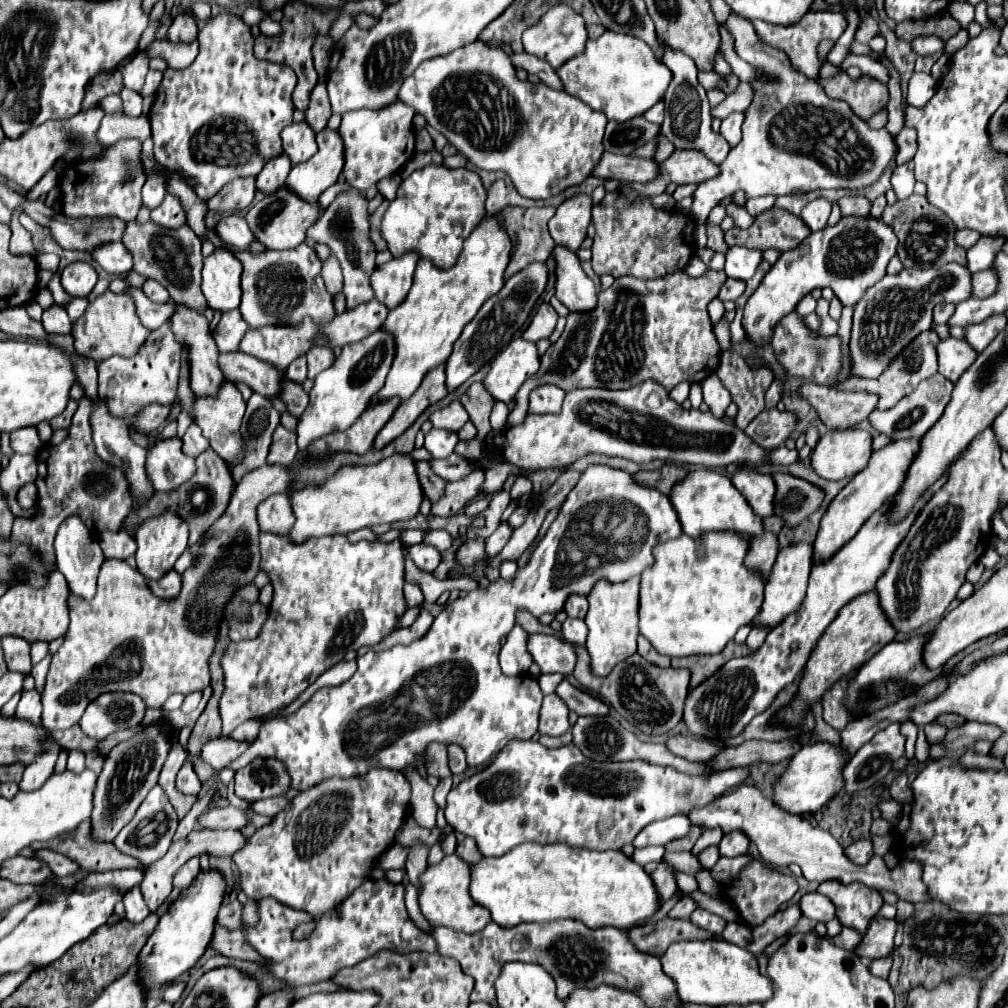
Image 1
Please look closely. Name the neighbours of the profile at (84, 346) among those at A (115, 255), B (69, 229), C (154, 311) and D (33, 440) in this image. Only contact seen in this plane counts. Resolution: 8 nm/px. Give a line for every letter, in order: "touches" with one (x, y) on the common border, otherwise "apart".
A: apart
B: apart
C: touches (136, 313)
D: apart

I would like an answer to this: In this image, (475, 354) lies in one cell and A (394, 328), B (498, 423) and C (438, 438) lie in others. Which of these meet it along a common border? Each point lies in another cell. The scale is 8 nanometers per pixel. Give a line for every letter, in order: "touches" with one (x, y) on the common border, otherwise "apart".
A: touches (471, 320)
B: apart
C: apart

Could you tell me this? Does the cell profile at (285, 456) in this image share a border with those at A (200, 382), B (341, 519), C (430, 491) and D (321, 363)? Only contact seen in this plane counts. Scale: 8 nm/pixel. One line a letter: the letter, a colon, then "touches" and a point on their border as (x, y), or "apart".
A: apart
B: apart
C: apart
D: apart

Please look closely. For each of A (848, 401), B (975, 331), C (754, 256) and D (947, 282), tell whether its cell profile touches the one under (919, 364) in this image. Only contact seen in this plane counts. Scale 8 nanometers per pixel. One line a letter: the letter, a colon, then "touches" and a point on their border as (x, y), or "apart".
A: touches (850, 391)
B: apart
C: apart
D: touches (893, 356)

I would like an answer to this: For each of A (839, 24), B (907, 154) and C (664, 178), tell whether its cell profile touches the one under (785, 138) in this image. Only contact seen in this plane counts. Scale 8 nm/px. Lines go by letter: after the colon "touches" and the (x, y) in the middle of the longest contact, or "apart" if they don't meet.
A: touches (782, 50)
B: touches (897, 148)
C: touches (710, 178)

